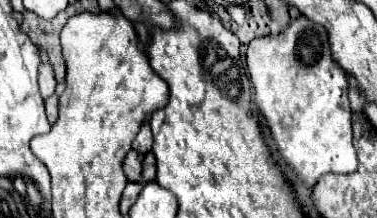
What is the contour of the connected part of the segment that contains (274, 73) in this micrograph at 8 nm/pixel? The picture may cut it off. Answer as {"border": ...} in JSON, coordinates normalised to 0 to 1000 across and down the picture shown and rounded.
{"border":[[[798,73],[745,156],[671,183],[650,275],[676,413],[676,486],[703,541],[756,752],[804,826],[804,844],[830,862],[867,789],[942,789],[947,716],[931,661],[920,339],[878,257],[862,128]]]}

